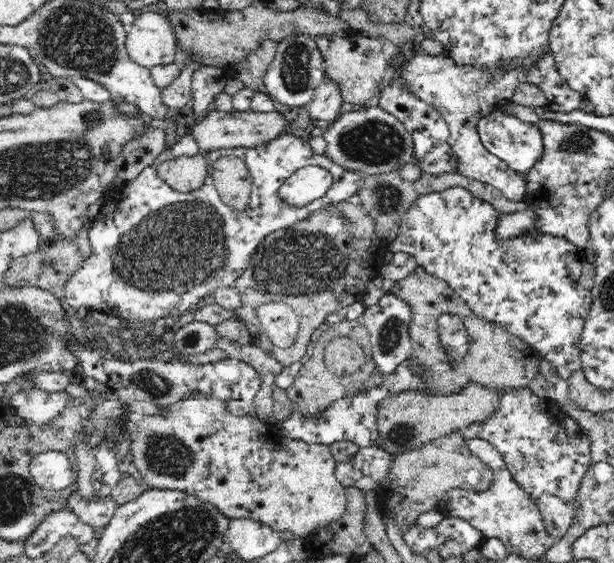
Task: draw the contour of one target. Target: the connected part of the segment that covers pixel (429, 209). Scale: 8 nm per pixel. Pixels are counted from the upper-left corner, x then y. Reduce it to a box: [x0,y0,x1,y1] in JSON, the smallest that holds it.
[385,186,593,380]

